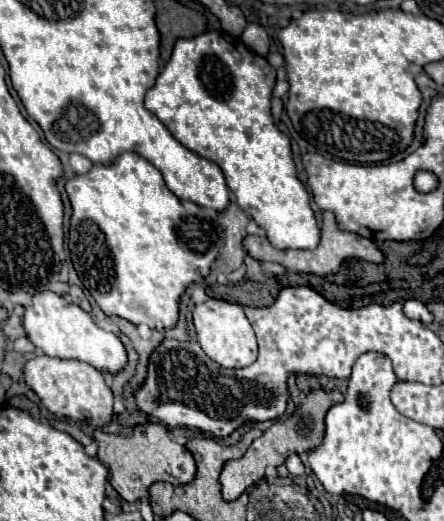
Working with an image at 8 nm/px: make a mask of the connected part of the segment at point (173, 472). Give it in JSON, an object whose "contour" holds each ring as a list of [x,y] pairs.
{"contour":[[[149,422],[149,424],[137,426],[133,428],[131,438],[95,430],[95,440],[99,444],[97,458],[109,470],[111,486],[127,502],[137,502],[143,496],[149,498],[149,486],[153,482],[169,482],[179,486],[179,484],[189,484],[197,474],[197,466],[191,452],[185,446],[171,440],[169,430],[163,424]]]}

